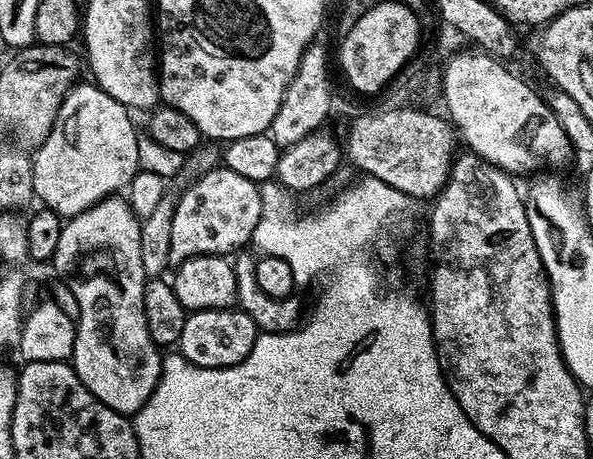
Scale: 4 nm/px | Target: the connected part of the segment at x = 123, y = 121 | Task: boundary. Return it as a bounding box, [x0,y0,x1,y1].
[33,84,140,220]

